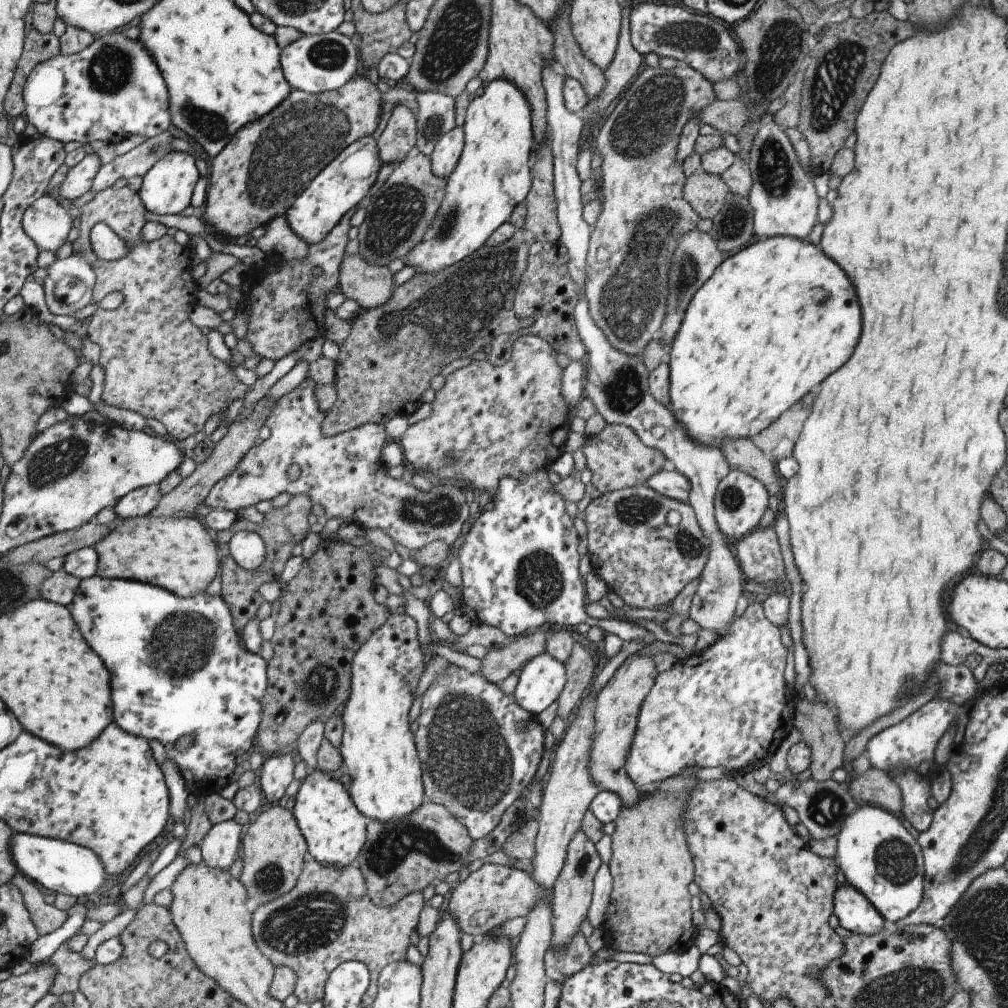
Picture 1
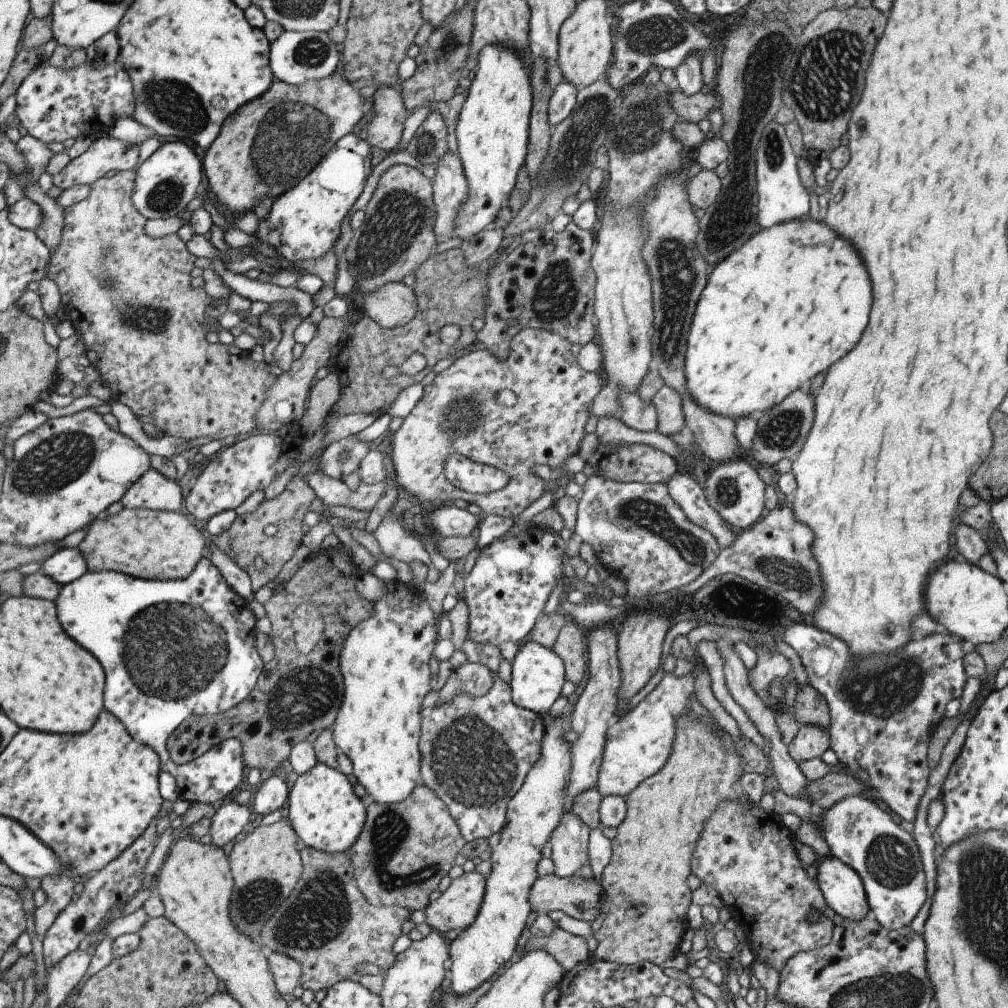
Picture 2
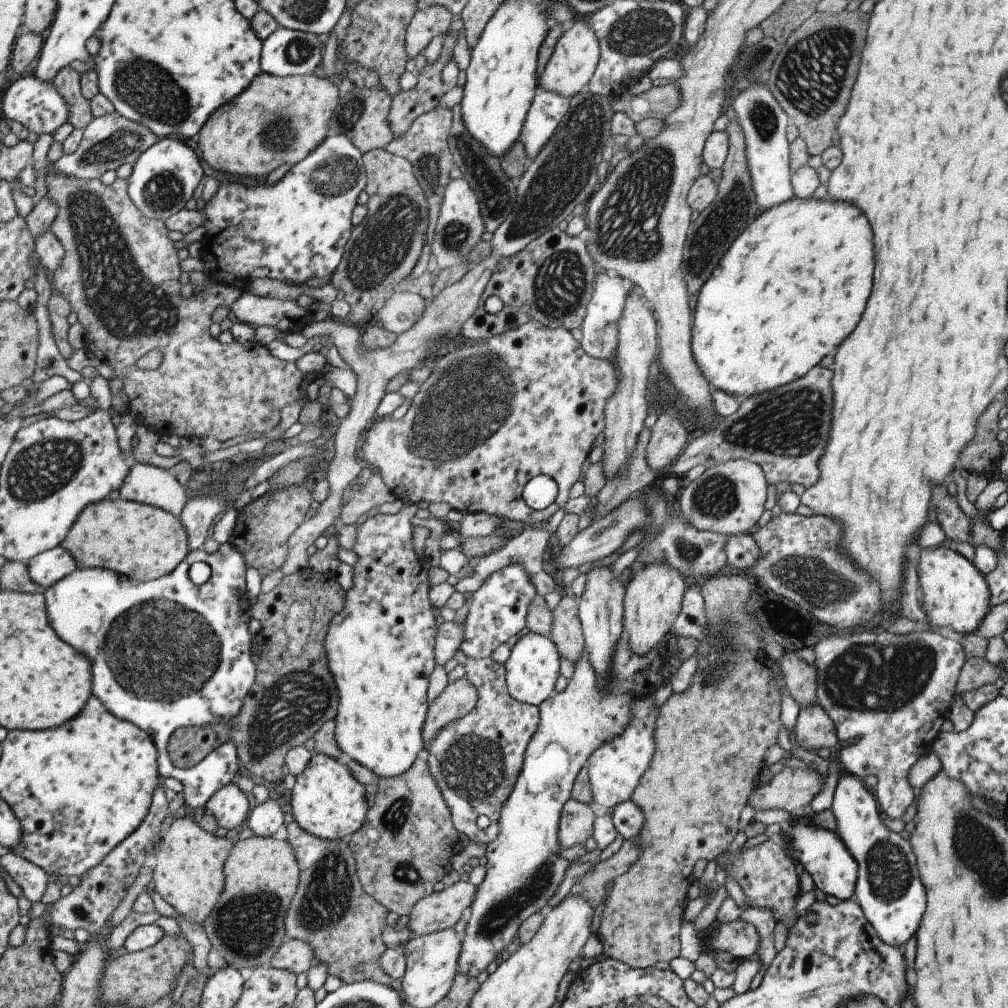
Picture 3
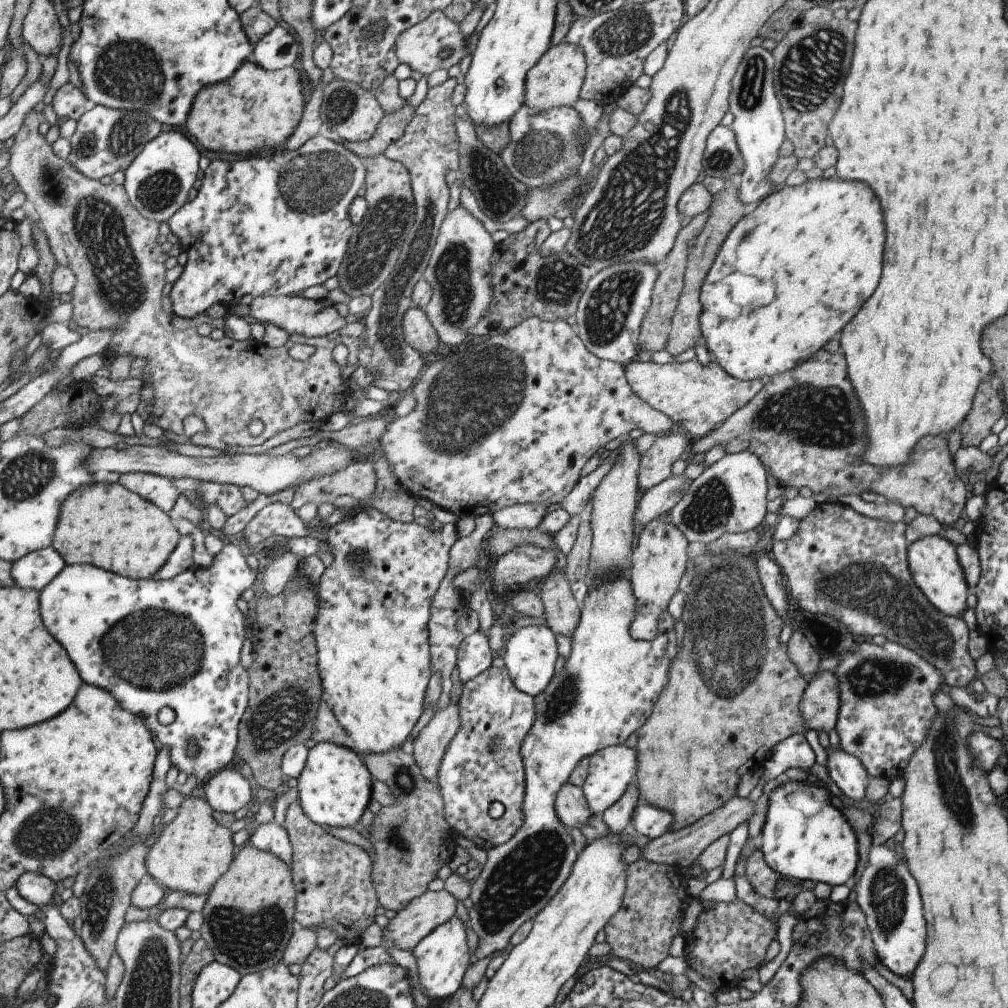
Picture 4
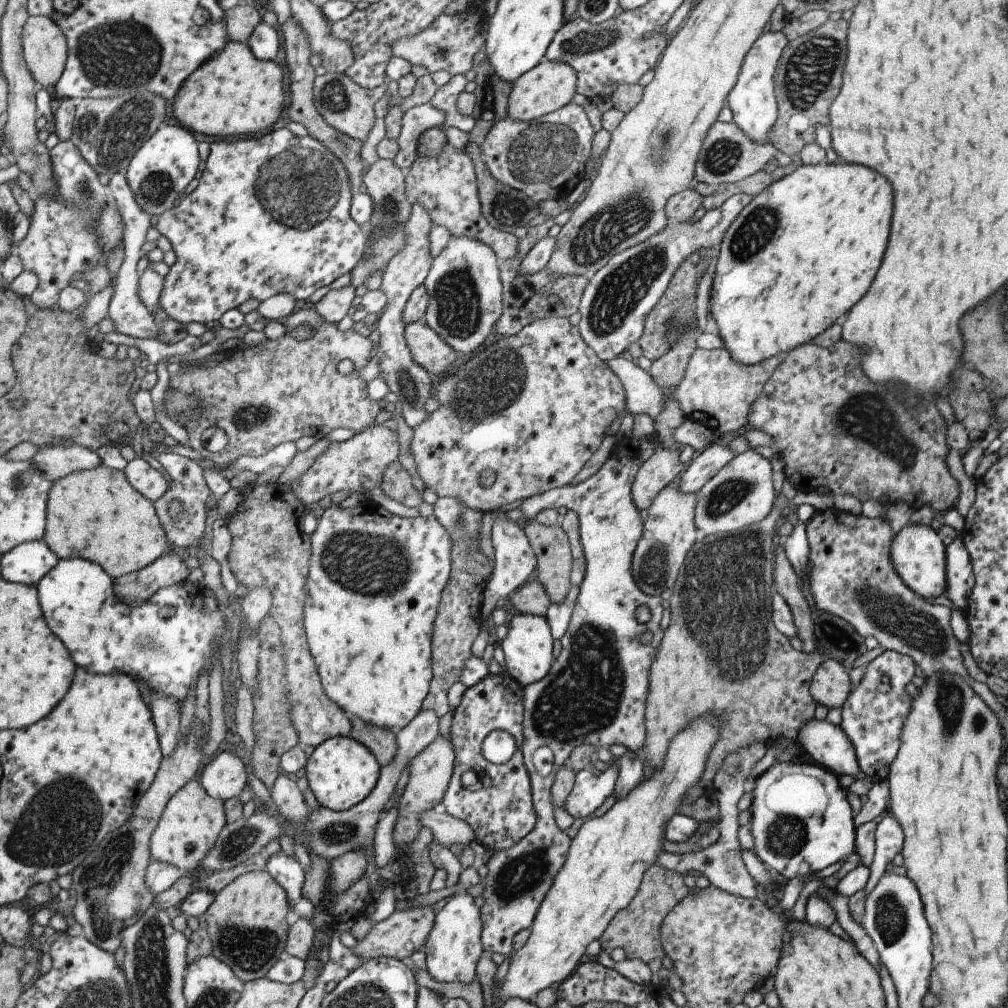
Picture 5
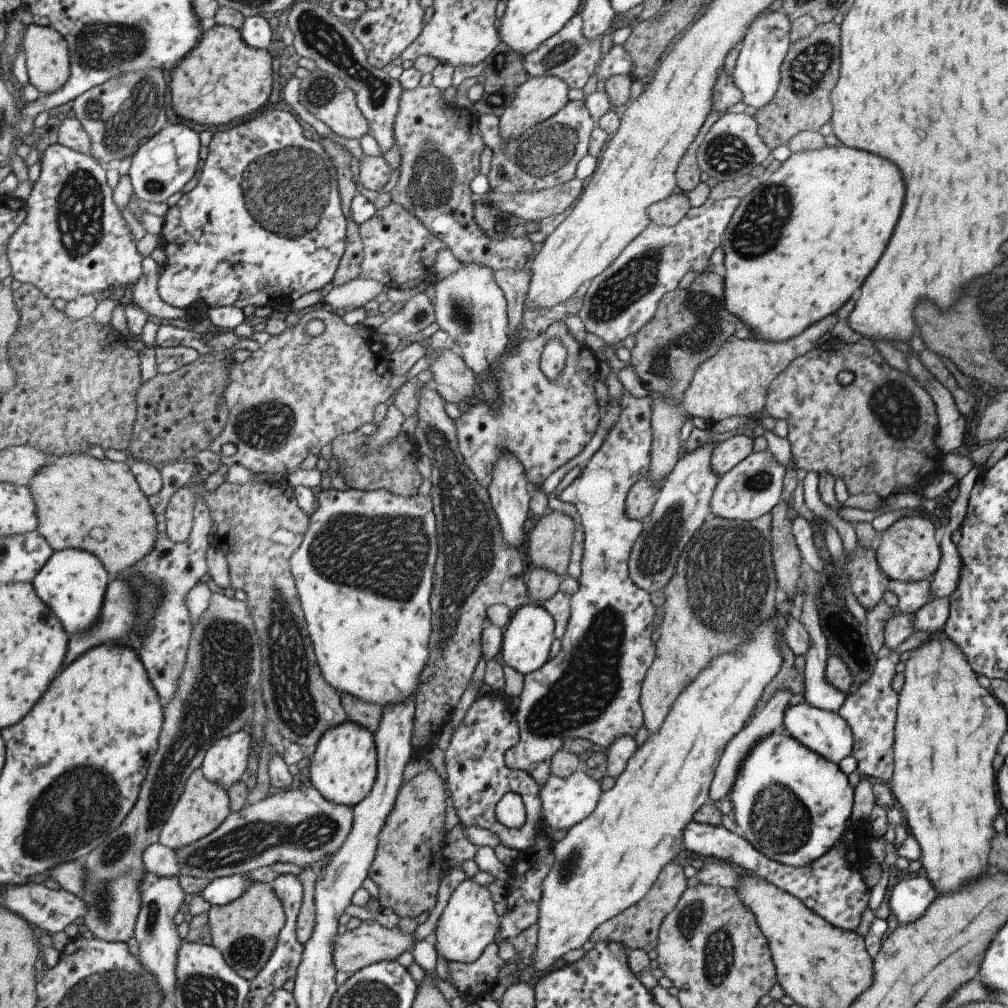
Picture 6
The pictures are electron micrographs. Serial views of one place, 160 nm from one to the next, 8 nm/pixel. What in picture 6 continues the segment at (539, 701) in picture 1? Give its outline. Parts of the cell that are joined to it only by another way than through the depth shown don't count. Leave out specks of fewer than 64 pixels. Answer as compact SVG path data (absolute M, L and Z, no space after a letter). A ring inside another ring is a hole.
M522 605L514 610L507 626L502 631L499 656L505 665L525 674L534 673L549 660L549 651L554 632L553 618L537 605Z

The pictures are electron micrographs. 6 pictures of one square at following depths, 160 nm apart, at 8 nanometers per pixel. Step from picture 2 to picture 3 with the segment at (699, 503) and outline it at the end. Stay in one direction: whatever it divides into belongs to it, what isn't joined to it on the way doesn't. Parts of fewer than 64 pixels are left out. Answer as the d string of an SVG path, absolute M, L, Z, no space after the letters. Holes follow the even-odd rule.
M751 532L726 535L724 546L726 566L729 571L743 571L752 567L760 557Z

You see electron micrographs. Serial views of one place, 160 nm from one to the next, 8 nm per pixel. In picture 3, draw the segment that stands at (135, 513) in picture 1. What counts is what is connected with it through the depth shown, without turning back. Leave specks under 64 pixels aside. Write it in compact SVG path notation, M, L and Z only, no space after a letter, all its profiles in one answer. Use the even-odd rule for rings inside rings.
M145 463L128 470L118 492L123 500L157 507L177 518L187 500L172 470Z

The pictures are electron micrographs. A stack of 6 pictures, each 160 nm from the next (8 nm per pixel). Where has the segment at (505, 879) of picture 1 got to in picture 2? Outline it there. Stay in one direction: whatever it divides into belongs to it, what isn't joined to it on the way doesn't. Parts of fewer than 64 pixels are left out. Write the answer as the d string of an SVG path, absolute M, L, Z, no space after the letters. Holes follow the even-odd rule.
M475 871L451 879L449 886L422 909L423 923L443 936L449 930L466 929L478 914L485 888L486 878ZM573 873L570 877L560 877L555 874L539 877L530 886L528 899L532 915L546 914L550 910L559 910L567 914L569 918L593 922L600 914L602 886L600 880L595 877L585 879L579 873Z

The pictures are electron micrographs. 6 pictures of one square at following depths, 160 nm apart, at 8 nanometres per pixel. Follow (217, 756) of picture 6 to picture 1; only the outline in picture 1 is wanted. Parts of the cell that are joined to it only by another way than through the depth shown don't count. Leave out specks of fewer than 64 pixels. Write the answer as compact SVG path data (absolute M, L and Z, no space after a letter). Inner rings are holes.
M233 818L212 824L198 845L202 862L210 869L227 870L239 854L241 836L241 825Z

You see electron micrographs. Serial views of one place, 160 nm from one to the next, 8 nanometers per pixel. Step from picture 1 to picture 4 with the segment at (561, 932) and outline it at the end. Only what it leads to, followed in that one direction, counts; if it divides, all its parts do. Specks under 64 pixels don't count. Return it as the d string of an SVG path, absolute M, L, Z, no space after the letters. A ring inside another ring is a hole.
M568 780L555 792L554 807L557 818L567 829L572 826L580 830L581 825L591 815L582 790Z

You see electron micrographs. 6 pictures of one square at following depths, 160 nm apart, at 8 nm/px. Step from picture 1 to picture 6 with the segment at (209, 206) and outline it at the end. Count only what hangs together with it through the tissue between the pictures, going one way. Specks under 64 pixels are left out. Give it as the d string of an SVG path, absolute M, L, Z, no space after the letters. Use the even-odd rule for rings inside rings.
M211 23L199 44L167 75L171 109L177 116L203 126L225 126L236 117L243 120L268 100L271 74L271 58L265 50L244 44L238 30Z

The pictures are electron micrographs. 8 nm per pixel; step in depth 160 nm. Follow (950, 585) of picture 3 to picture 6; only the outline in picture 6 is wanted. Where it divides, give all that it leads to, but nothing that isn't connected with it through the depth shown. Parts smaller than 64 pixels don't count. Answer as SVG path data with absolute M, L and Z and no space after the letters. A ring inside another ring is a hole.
M922 515L903 516L877 536L875 560L892 581L917 582L933 575L940 564L941 552L935 527Z

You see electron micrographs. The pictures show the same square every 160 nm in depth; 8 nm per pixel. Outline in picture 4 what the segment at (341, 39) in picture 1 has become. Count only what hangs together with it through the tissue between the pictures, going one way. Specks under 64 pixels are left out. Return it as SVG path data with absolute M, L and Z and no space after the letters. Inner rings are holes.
M280 23L252 46L249 60L261 68L274 71L293 66L297 56L300 56L298 40Z

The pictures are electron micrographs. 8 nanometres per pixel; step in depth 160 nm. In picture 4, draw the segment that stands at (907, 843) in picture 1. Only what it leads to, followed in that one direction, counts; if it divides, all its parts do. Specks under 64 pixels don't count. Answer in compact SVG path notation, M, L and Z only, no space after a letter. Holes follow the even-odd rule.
M828 747L826 751L826 771L837 788L849 798L865 798L864 792L871 776L866 773L859 759L841 747ZM871 845L868 861L855 884L857 906L863 913L879 962L895 976L907 976L919 964L925 946L925 922L921 916L917 884L907 872L907 866L897 860L893 850L887 850L883 845Z

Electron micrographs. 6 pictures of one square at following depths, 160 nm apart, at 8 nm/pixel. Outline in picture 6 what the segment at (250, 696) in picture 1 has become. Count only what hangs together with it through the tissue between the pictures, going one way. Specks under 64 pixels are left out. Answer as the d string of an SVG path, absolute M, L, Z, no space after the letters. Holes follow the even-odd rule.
M71 548L53 552L32 584L43 602L47 602L47 606L55 610L59 622L67 626L67 634L71 634L87 630L95 624L97 614L101 614L99 606L104 606L101 600L105 598L109 580L102 563L93 554Z

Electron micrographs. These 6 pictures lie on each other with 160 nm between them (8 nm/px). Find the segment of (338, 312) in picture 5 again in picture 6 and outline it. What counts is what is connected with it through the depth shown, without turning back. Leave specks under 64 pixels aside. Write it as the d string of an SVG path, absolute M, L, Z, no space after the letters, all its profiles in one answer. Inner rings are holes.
M357 277L340 286L333 286L332 290L323 296L322 302L335 308L336 313L338 313L347 306L349 308L363 307L364 304L383 291L385 291L385 287L381 286L379 282Z

